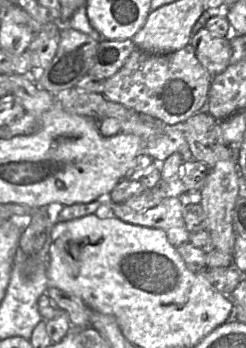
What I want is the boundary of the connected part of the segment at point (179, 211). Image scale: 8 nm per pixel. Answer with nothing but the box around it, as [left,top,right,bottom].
[111,196,190,247]

